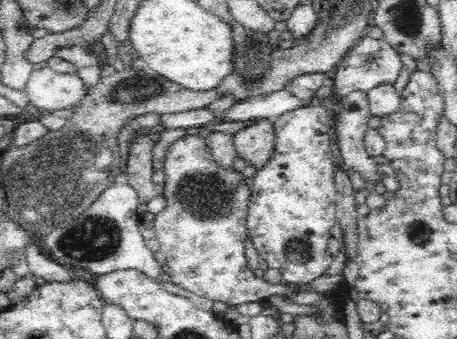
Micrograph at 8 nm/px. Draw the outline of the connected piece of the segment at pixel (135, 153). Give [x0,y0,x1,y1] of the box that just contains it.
[122,132,158,207]

